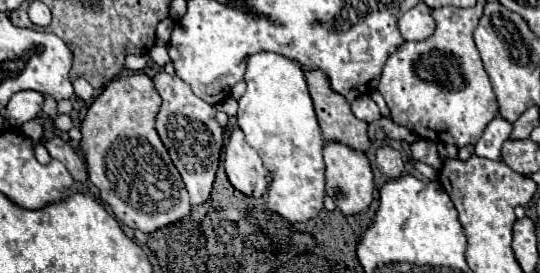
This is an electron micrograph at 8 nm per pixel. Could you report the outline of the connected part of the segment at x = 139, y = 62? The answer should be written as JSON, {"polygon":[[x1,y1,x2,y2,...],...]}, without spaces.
{"polygon":[[141,54,141,56,129,56,127,62,125,62,125,66,127,66,129,70,137,72,137,70,147,68,147,62,149,62,149,56,147,56,147,54]]}

